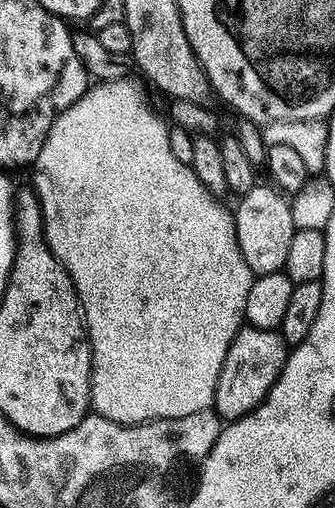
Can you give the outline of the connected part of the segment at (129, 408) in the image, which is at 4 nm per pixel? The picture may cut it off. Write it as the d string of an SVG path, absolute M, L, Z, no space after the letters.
M127 77L116 80L96 81L84 92L82 98L74 101L58 118L50 129L46 141L42 145L42 153L38 153L32 171L31 186L36 192L36 197L40 201L40 212L44 214L44 240L48 242L48 247L56 255L56 259L68 270L68 276L72 279L72 284L76 290L76 295L80 299L80 310L84 316L84 326L88 328L88 344L92 347L92 394L90 396L90 407L95 414L106 417L115 423L148 423L152 419L169 419L170 417L186 417L186 413L198 413L209 410L216 401L216 386L218 377L222 373L222 365L226 361L226 353L234 341L241 327L245 326L244 310L246 309L246 297L250 294L250 285L254 278L250 265L246 265L246 257L242 257L242 249L236 240L236 216L231 210L228 211L219 203L221 201L210 189L198 179L189 164L178 161L174 153L170 153L170 137L168 136L169 124L163 123L156 116L154 108L148 104L148 95L144 92L145 84L139 78Z

